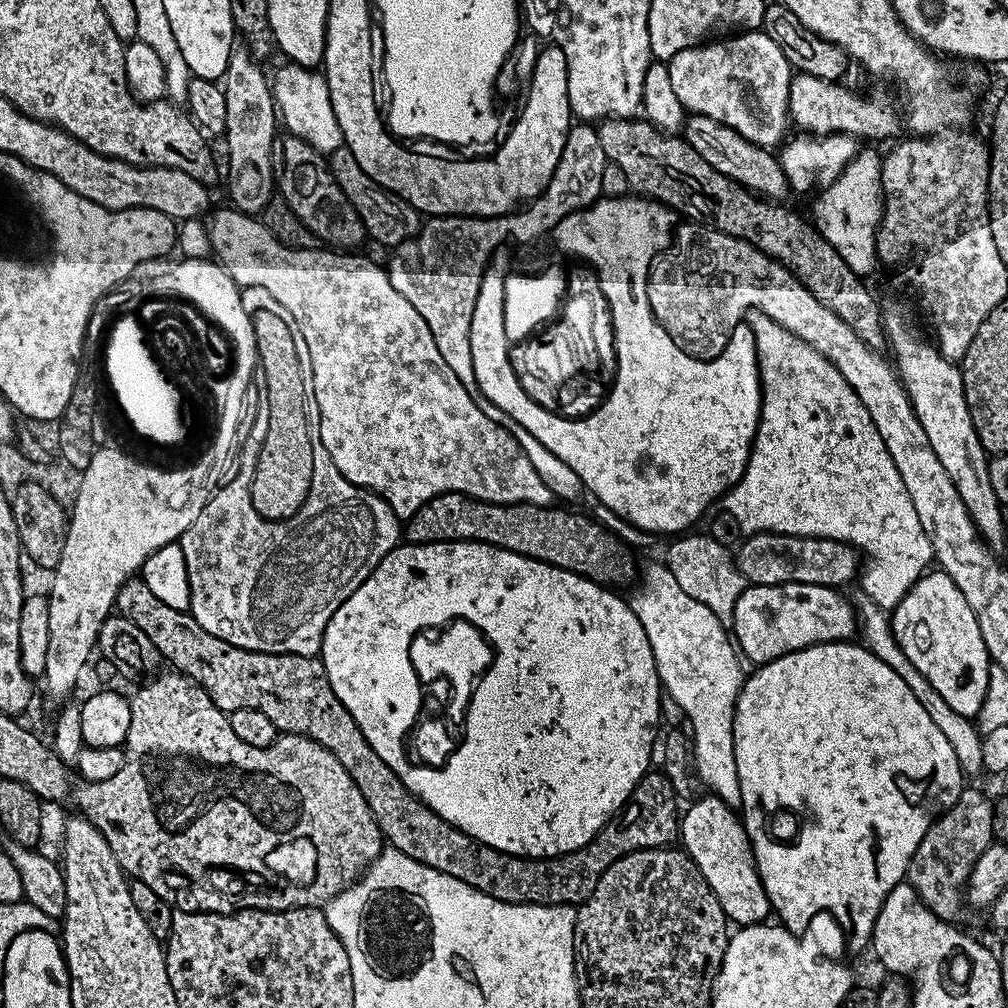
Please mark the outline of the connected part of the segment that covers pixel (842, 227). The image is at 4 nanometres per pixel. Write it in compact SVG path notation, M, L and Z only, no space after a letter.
M864 146L857 151L856 157L840 171L840 177L833 184L828 185L819 193L816 205L812 208L811 219L818 231L827 238L830 246L842 254L846 266L854 270L856 275L864 278L867 272L878 268L876 258L876 232L880 229L880 216L884 212L884 197L880 190L880 166L882 163L881 153L876 153L872 146Z

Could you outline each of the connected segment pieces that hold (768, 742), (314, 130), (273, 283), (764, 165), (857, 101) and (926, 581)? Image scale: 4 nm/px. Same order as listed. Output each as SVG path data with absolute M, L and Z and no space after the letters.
M835 640L829 644L815 644L809 648L791 652L785 656L779 656L778 659L772 660L768 664L761 664L755 671L756 673L754 673L749 680L747 677L747 679L741 683L740 693L736 699L736 713L734 714L734 762L738 762L738 778L740 779L739 807L742 809L744 829L752 843L752 853L756 859L756 869L762 878L762 886L766 890L768 900L772 904L772 912L775 913L775 915L780 915L780 917L778 917L779 923L787 928L789 932L795 932L797 934L807 932L808 923L810 923L819 912L828 912L839 922L841 930L844 931L847 947L851 949L851 951L853 948L854 951L860 952L863 948L867 949L869 947L872 931L874 930L874 922L878 918L878 914L882 910L882 906L886 902L890 890L894 890L894 886L898 886L905 877L907 877L908 863L914 854L914 850L918 850L918 842L922 842L926 830L935 822L936 817L939 816L944 809L954 806L954 802L958 802L958 794L966 787L965 774L958 766L958 758L954 754L954 746L950 746L950 742L946 742L946 734L942 734L942 730L938 730L938 726L934 726L934 722L930 722L930 714L926 714L926 710L922 710L922 702L918 702L918 698L914 698L914 690L910 690L910 686L906 686L906 682L902 682L902 678L898 678L898 674L894 669L886 666L886 662L882 662L882 658L875 656L863 643Z
M284 62L284 65L273 75L270 87L274 103L278 109L279 119L291 135L302 138L314 150L321 154L331 154L341 148L344 135L336 121L334 108L330 102L328 84L319 71L304 68L301 64Z
M231 206L220 208L212 216L212 221L207 221L208 242L210 252L218 263L228 272L230 278L240 288L250 286L262 286L274 298L276 308L290 321L303 351L307 354L306 364L312 370L310 374L310 394L314 399L314 408L320 411L320 436L318 432L319 447L338 466L338 470L352 484L357 484L360 488L366 488L370 492L375 492L394 510L398 518L407 518L418 510L430 498L434 498L443 492L457 492L463 496L471 496L474 500L485 500L491 504L546 504L551 505L554 500L554 493L549 485L544 483L543 478L538 474L538 470L530 462L530 458L522 450L520 443L516 441L515 435L511 431L507 432L500 424L495 424L482 409L479 408L477 397L471 396L462 386L460 379L446 366L438 346L434 342L434 334L430 334L430 326L426 326L426 318L394 290L394 286L388 278L387 271L381 265L375 264L363 254L345 254L340 250L324 250L320 252L319 247L314 248L287 248L280 240L270 234L270 230L265 226L263 219L256 216L247 216L245 212L237 212Z
M689 115L684 121L682 136L690 147L706 158L706 162L710 162L710 166L714 166L714 170L718 170L718 174L726 174L726 178L747 188L749 192L755 192L757 196L772 202L783 201L783 196L789 195L788 179L779 159L769 149L751 144L742 138L742 134L730 130L722 122L705 116Z
M801 72L793 75L790 94L788 95L788 115L791 123L796 124L801 133L826 136L829 134L843 134L853 138L859 138L864 142L876 142L872 140L888 140L896 131L902 128L902 116L896 113L896 104L884 92L872 92L869 96L859 96L848 88L843 88L843 83L835 80L823 80L814 78L810 74Z
M942 570L935 571L921 576L920 581L900 599L896 608L891 609L892 633L902 654L906 654L918 674L922 674L922 678L926 678L926 682L930 682L930 686L934 686L934 690L946 698L950 710L958 710L958 714L974 718L980 713L980 706L986 696L990 659L978 620L969 603L947 574Z

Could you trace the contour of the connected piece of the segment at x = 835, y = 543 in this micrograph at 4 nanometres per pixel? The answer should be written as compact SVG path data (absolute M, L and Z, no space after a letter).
M781 532L745 535L735 549L734 559L749 585L821 584L837 590L857 579L862 564L857 549L841 540L831 540L825 536L787 536Z

